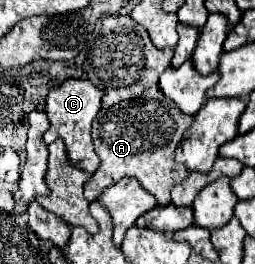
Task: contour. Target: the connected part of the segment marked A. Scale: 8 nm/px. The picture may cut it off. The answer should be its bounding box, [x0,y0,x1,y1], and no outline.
[85,87,193,205]

